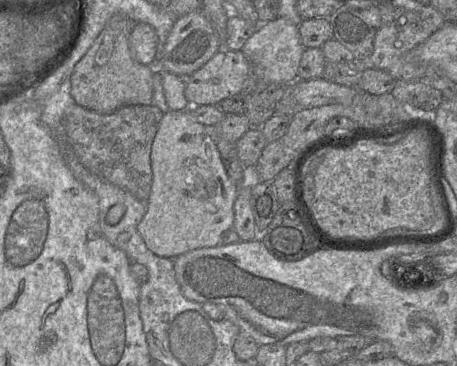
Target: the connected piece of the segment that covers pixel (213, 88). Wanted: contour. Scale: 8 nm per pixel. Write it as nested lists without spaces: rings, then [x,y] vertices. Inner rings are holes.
[[[220,50],[205,65],[186,78],[185,97],[191,106],[218,106],[224,99],[244,90],[249,72],[250,62],[241,50]]]

